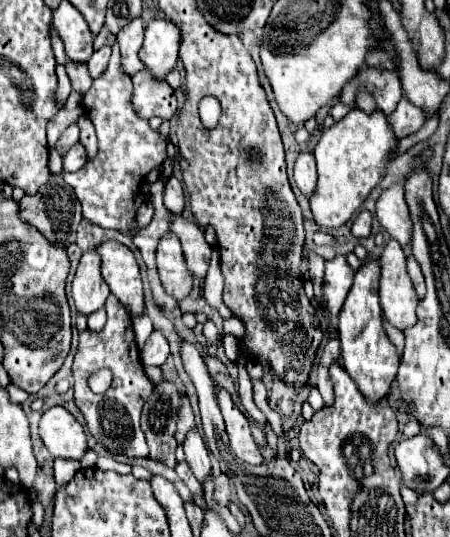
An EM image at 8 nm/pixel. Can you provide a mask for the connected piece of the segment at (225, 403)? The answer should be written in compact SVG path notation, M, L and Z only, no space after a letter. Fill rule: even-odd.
M216 385L216 399L218 399L218 407L220 407L224 421L226 421L230 447L236 453L236 457L240 457L242 461L246 461L250 465L262 463L262 455L260 455L260 451L252 439L252 433L250 433L250 421L234 405L230 393L224 387Z

